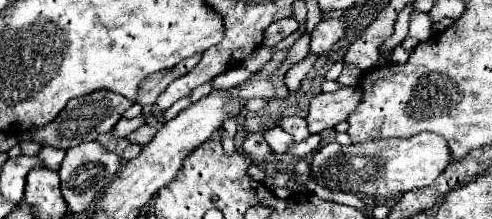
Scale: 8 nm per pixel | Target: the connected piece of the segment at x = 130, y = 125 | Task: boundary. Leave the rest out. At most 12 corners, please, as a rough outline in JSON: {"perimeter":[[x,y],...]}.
{"perimeter":[[143,115],[125,119],[113,127],[115,137],[127,137],[147,123]]}

